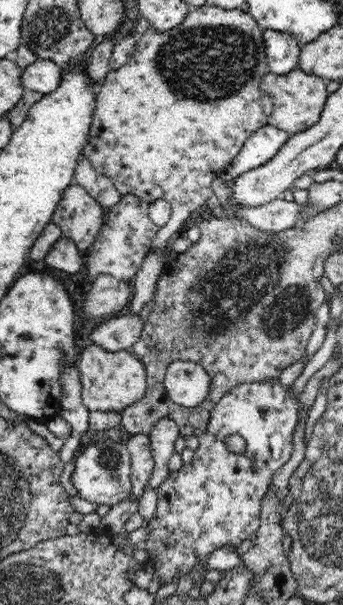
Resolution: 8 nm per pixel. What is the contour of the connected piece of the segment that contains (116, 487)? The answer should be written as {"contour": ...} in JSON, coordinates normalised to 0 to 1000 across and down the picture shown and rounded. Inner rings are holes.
{"contour":[[[300,722],[271,736],[230,742],[216,762],[222,764],[222,775],[210,787],[210,797],[227,808],[233,821],[245,828],[257,826],[280,833],[321,833],[335,835],[367,826],[379,818],[382,810],[382,783],[385,783],[385,752],[367,736],[353,731],[329,731],[312,722]]]}

